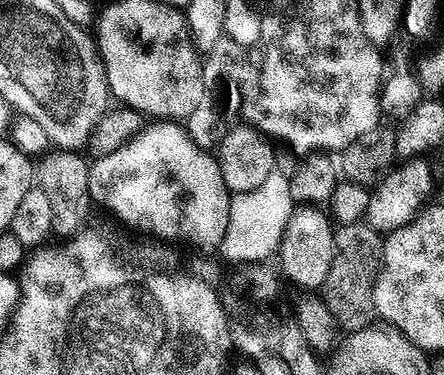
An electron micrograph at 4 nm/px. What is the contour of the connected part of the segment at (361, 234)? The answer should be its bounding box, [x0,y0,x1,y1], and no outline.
[322,223,384,334]

